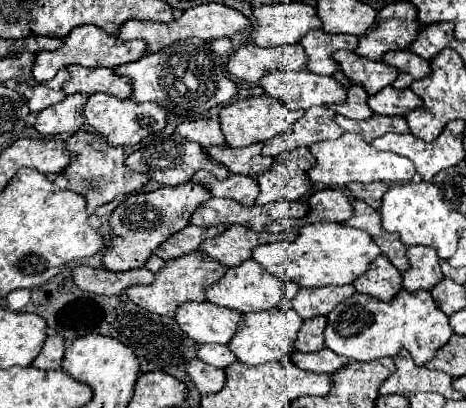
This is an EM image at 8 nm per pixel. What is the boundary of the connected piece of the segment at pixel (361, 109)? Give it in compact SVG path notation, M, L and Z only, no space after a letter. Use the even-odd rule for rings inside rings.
M350 85L346 87L346 101L342 105L332 105L332 109L336 113L346 115L348 119L356 119L356 121L368 119L372 117L372 111L366 105L366 99L368 99L368 93L360 85Z

